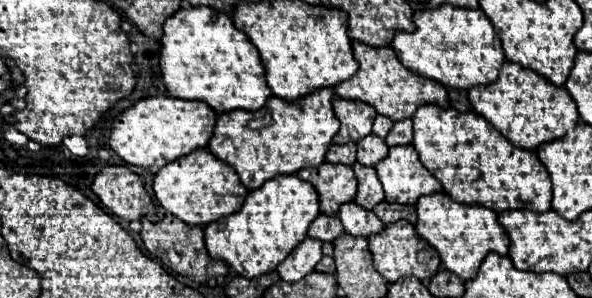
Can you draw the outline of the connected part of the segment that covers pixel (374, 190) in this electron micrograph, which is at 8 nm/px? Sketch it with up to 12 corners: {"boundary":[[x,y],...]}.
{"boundary":[[354,162],[358,192],[354,202],[372,210],[384,200],[372,166]]}

